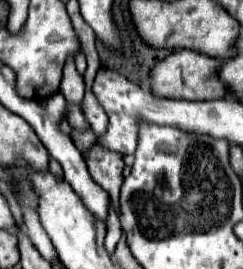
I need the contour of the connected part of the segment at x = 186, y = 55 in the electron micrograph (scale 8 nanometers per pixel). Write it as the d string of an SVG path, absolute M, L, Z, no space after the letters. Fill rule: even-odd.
M175 50L165 60L157 62L149 72L149 92L157 98L175 98L175 100L213 100L227 96L225 86L217 80L217 68L221 62L197 54L193 50Z

